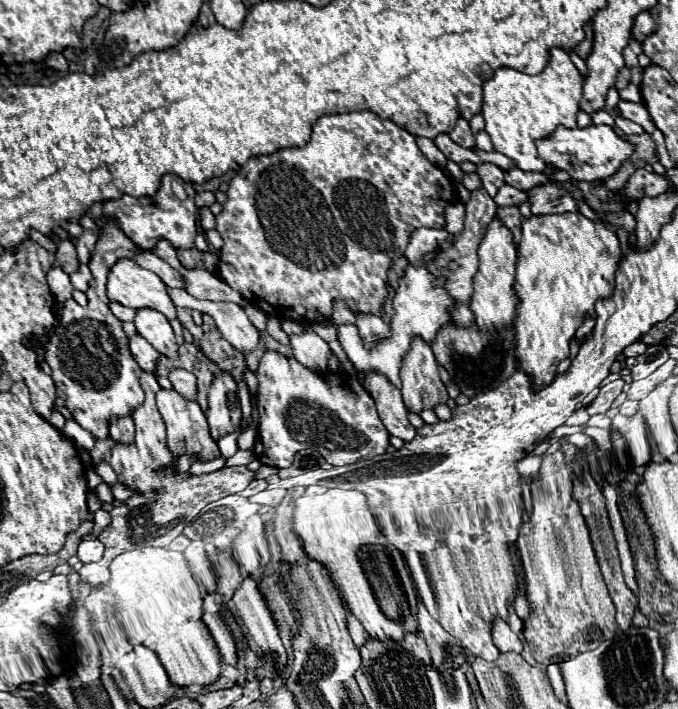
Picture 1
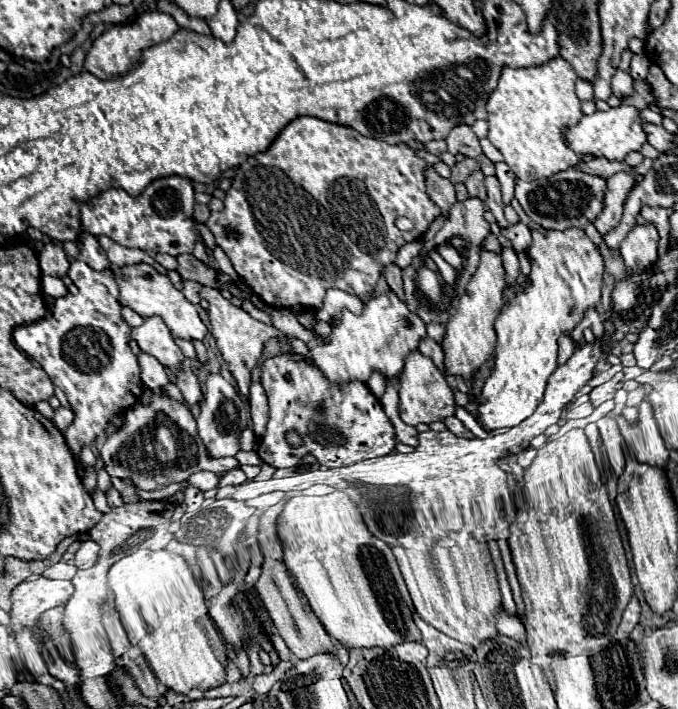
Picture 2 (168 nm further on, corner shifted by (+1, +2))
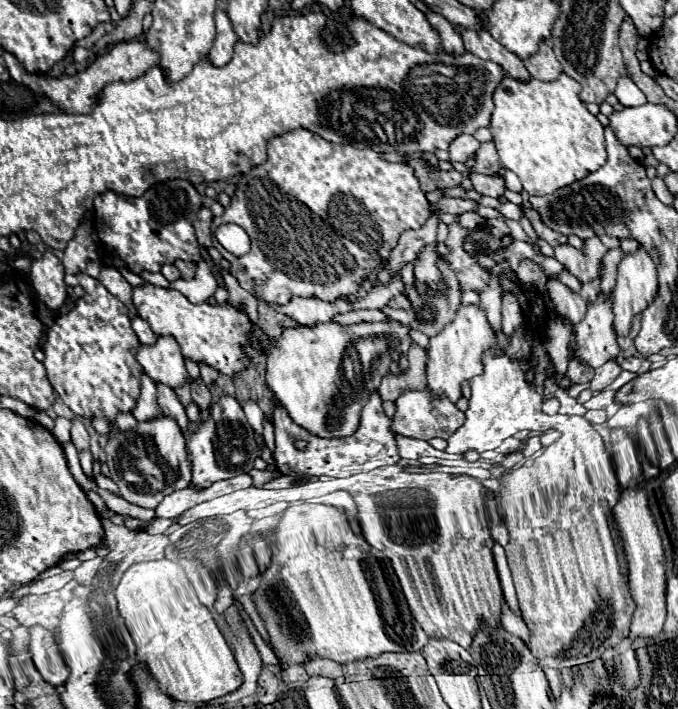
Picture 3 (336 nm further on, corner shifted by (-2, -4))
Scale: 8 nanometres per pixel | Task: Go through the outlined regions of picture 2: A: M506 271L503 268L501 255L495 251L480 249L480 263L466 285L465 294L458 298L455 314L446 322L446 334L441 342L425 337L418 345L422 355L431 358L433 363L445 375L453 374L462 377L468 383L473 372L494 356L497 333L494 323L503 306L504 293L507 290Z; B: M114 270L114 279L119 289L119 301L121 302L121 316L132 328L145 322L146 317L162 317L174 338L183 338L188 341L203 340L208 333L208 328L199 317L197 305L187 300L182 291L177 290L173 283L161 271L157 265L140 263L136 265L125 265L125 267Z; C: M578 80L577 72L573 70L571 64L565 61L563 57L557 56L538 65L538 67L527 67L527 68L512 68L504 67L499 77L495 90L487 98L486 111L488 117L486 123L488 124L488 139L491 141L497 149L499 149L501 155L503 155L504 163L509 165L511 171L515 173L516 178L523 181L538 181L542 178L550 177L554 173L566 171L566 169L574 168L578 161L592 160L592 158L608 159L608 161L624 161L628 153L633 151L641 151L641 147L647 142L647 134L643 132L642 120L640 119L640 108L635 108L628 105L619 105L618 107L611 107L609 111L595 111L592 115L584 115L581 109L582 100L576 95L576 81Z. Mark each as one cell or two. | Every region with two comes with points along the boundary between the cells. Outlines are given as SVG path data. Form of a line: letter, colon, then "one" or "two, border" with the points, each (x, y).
A: two, border (441, 342), (444, 353), (443, 370)
B: two, border (122, 306), (128, 306), (144, 318)
C: two, border (583, 114), (565, 131), (564, 139), (575, 152), (587, 154), (591, 158)

